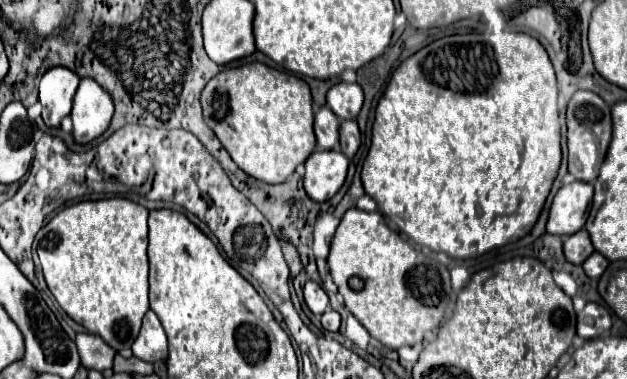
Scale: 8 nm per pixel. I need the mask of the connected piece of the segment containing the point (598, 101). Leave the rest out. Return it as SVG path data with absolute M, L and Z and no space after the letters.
M577 90L567 106L567 146L569 146L569 172L583 182L595 182L601 162L605 160L611 142L611 106L591 90Z

